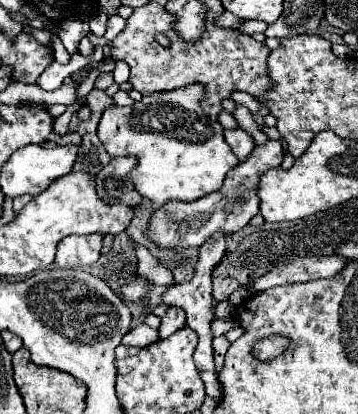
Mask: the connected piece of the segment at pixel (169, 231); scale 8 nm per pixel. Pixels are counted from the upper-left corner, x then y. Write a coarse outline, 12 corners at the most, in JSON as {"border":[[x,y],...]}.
{"border":[[267,141],[195,201],[167,201],[147,225],[161,251],[201,247],[259,213],[259,175],[283,161]]}

